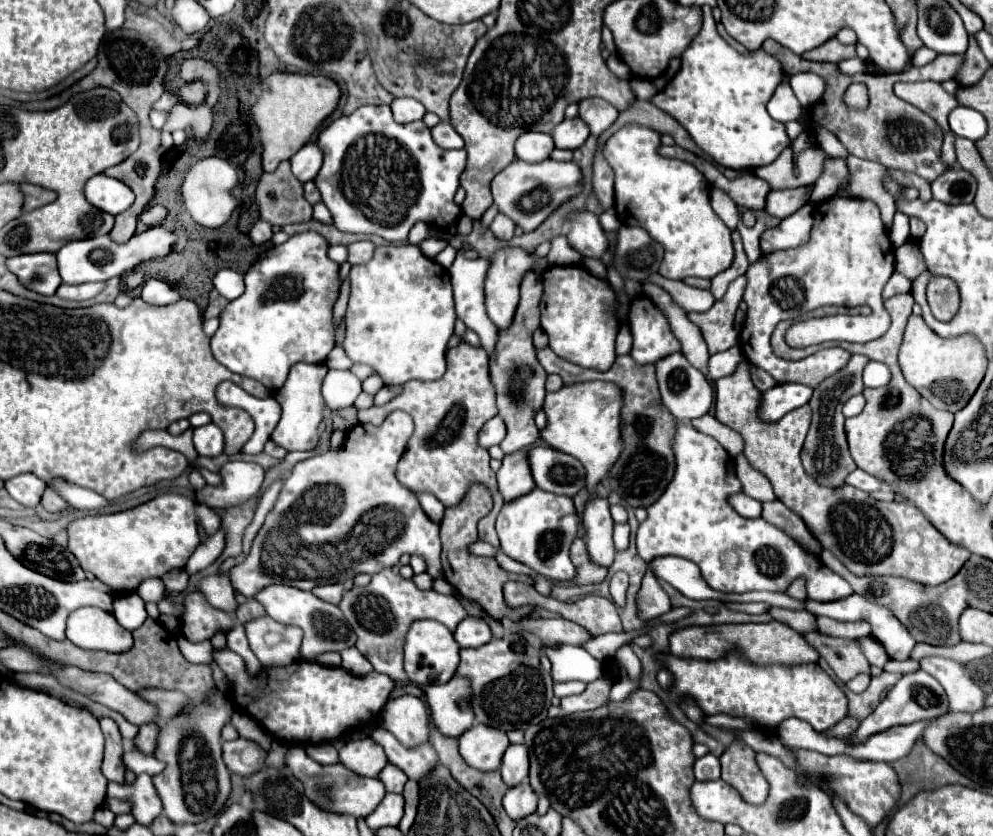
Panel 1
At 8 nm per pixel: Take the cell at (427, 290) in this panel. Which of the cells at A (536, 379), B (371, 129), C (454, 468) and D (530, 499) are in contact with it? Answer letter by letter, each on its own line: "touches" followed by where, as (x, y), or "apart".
A: apart
B: touches (394, 242)
C: touches (430, 380)
D: apart

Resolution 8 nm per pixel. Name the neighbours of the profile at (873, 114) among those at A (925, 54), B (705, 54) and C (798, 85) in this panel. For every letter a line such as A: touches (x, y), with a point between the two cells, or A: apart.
A: touches (926, 64)
B: touches (774, 58)
C: touches (818, 76)

